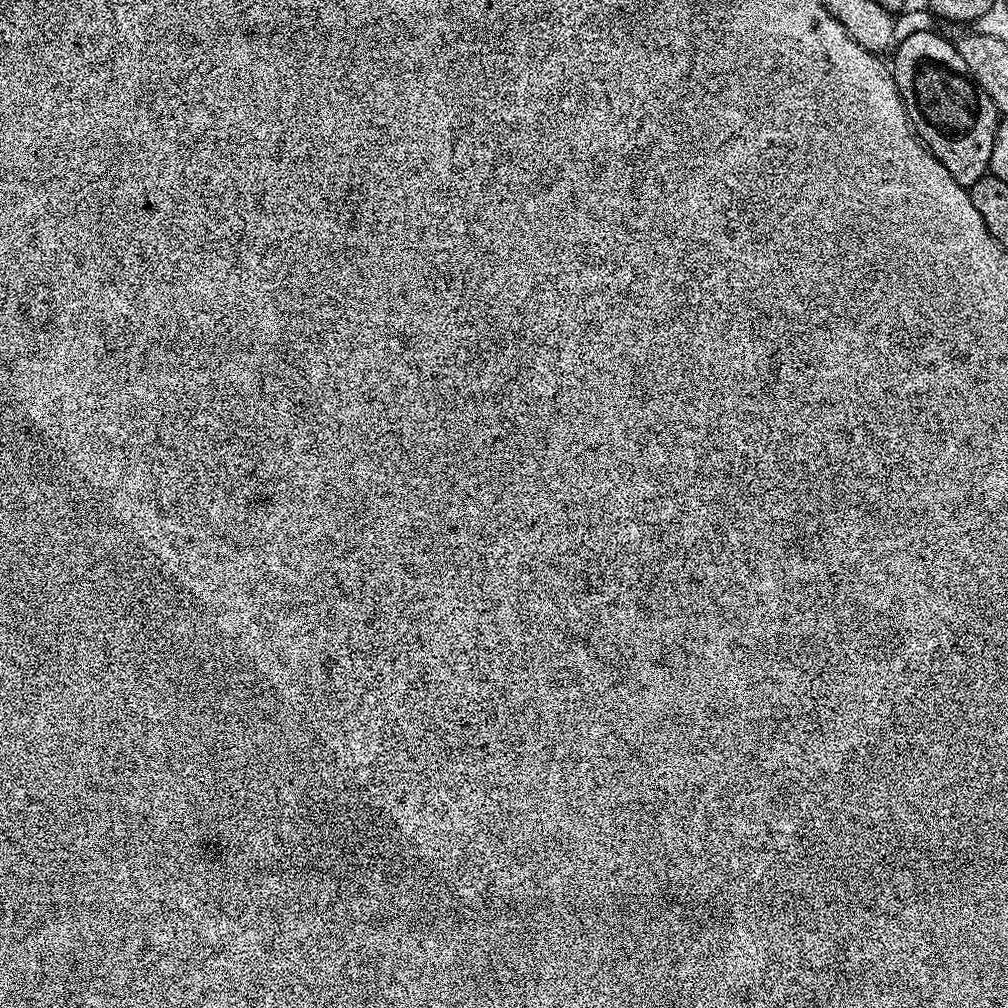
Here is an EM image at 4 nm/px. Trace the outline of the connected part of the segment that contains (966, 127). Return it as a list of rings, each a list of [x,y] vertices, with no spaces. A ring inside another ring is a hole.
[[[939,31],[913,34],[910,38],[895,45],[891,53],[890,67],[892,77],[898,86],[898,94],[908,111],[908,120],[916,131],[920,141],[954,174],[954,178],[962,187],[969,189],[978,178],[989,175],[988,163],[990,150],[994,150],[994,134],[998,123],[998,113],[994,102],[977,86],[972,79],[966,62],[962,62],[962,54],[958,54],[955,43],[951,39],[939,36]]]

